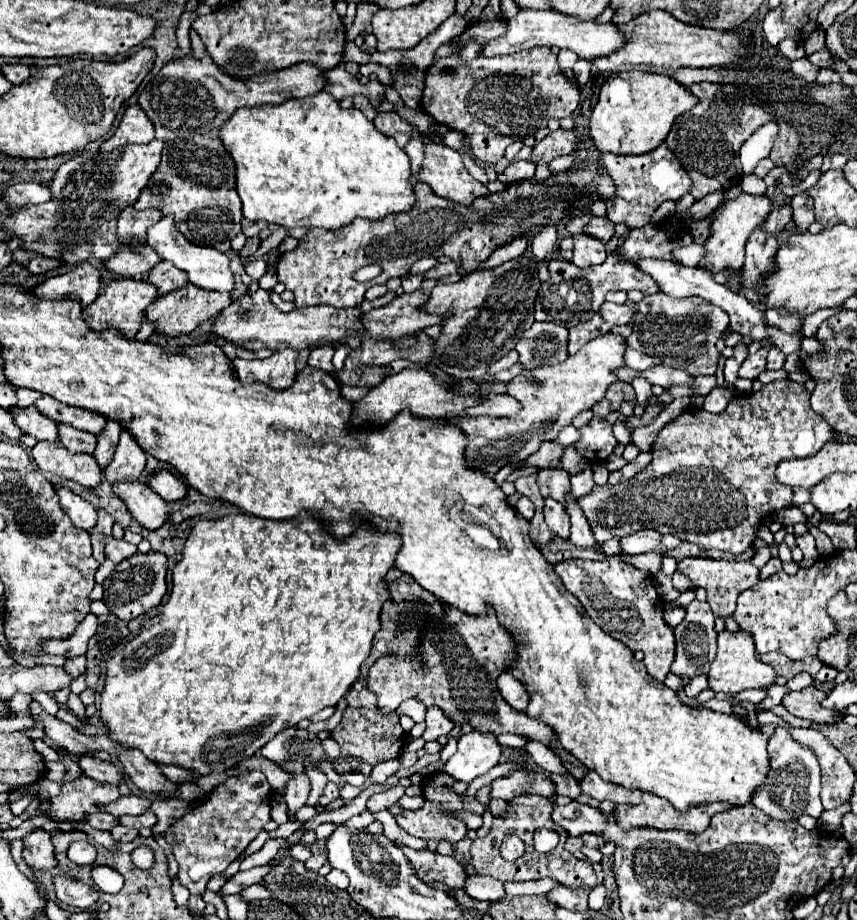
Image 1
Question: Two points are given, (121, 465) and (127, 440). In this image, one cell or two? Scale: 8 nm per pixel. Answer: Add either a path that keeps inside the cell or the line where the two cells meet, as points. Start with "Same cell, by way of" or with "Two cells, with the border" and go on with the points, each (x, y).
Same cell, by way of (122, 453)

